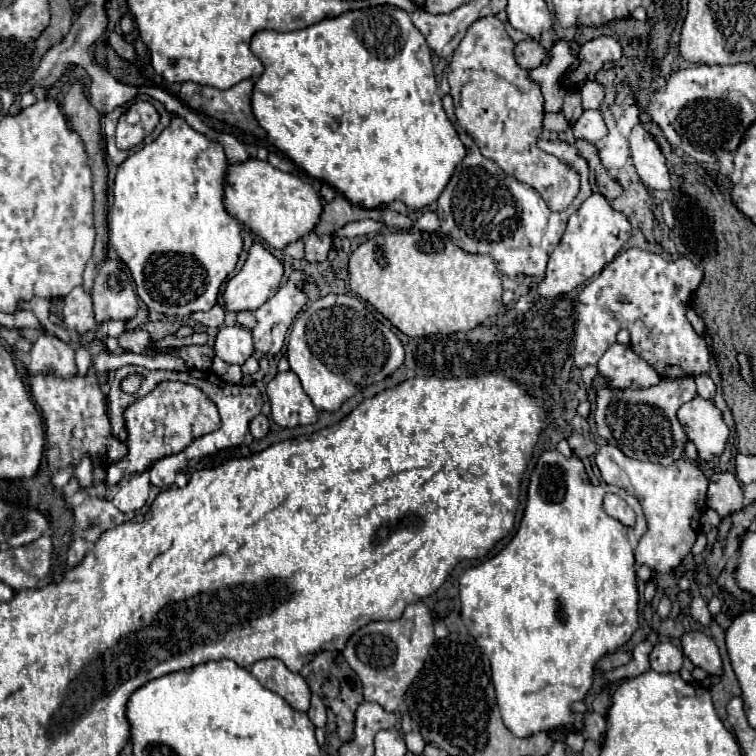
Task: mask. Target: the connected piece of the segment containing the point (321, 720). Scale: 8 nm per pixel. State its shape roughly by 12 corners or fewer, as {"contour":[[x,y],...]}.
{"contour":[[312,697],[308,717],[316,727],[326,725],[326,705]]}

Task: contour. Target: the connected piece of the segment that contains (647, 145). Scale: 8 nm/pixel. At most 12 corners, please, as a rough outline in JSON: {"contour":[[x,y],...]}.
{"contour":[[640,123],[630,133],[634,167],[650,189],[670,189],[666,159]]}

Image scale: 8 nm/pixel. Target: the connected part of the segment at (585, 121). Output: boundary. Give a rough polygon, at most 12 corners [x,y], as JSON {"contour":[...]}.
{"contour":[[584,111],[574,137],[598,143],[608,135],[600,111]]}

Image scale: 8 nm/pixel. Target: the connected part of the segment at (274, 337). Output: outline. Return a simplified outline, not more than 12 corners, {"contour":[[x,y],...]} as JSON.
{"contour":[[292,271],[276,295],[254,311],[254,347],[282,349],[308,297],[306,273]]}

